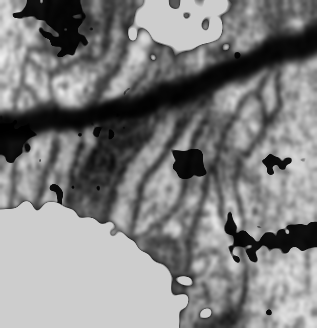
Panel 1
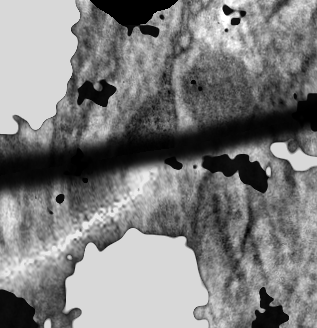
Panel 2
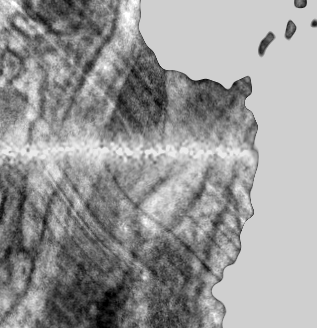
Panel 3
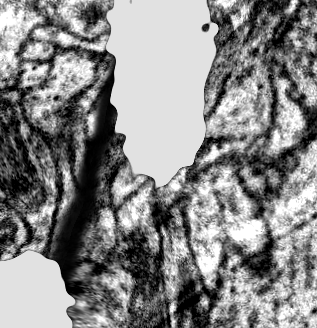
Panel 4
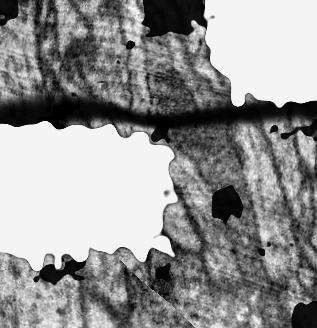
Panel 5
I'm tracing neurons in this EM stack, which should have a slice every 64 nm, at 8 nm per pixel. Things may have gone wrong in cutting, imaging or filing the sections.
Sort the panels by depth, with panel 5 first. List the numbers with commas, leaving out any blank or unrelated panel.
5, 1, 3, 2, 4

